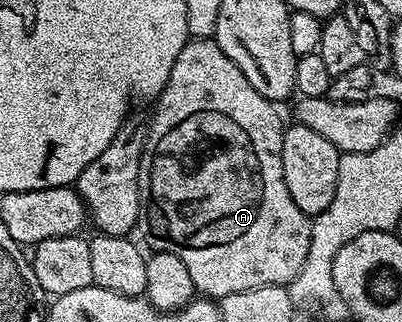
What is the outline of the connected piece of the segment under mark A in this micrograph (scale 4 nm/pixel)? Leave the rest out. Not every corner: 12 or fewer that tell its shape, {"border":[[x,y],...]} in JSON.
{"border":[[187,41],[146,129],[140,232],[195,293],[289,286],[311,217],[275,105]]}

